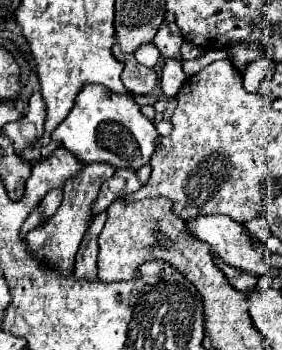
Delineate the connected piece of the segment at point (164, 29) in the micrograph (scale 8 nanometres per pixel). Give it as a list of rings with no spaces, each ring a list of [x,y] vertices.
[[[166,22],[158,29],[155,35],[155,45],[159,47],[159,51],[165,59],[175,58],[181,59],[180,48],[184,41],[182,35],[172,34]]]

